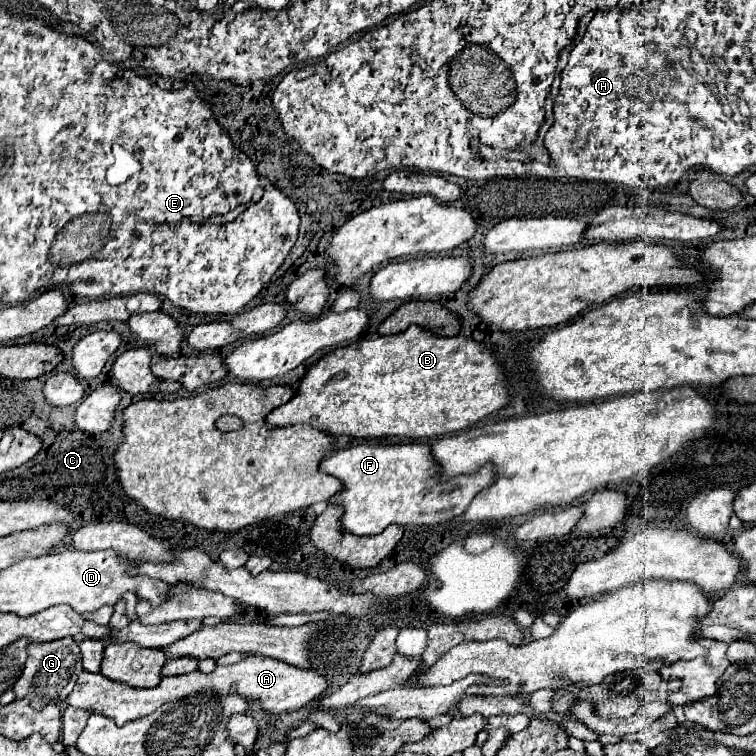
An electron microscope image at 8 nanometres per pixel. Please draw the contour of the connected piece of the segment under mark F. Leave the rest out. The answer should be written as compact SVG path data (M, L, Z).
M398 443L398 445L354 445L354 447L348 447L348 449L340 449L340 451L334 451L332 455L328 455L324 461L320 461L320 471L340 479L342 483L342 491L336 493L336 497L330 499L330 505L340 505L344 509L342 513L342 527L350 533L356 533L356 535L376 535L376 533L382 533L388 525L436 525L436 523L444 523L444 521L450 521L452 517L458 517L458 515L464 515L464 511L468 509L470 501L474 499L476 493L480 493L484 487L488 487L492 481L494 481L494 471L490 465L484 465L480 471L476 471L474 475L460 475L460 477L454 477L446 483L436 483L436 479L432 479L432 475L436 475L436 465L432 461L432 455L430 455L430 449L428 445L418 445L418 443Z

